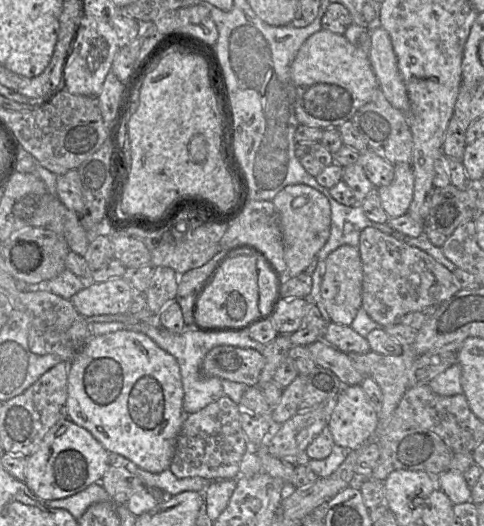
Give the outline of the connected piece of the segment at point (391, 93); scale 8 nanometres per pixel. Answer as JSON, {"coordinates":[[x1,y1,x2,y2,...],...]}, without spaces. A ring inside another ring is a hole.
{"coordinates":[[378,27,370,31,370,40,368,57,378,87,390,104,407,117,410,111,410,101,397,66,397,57,390,36,386,30]]}

